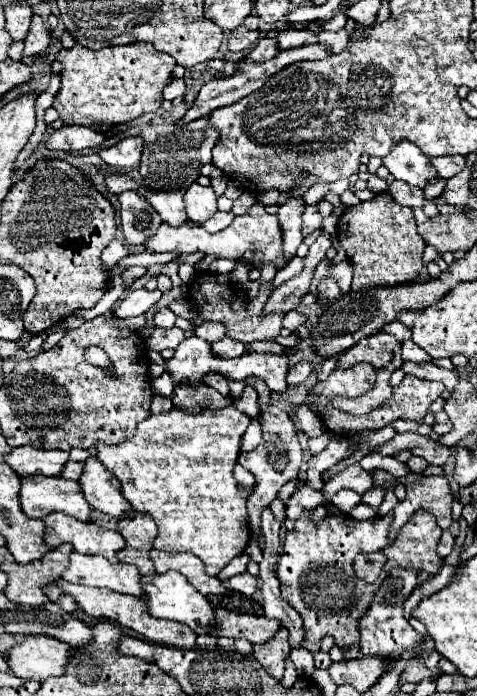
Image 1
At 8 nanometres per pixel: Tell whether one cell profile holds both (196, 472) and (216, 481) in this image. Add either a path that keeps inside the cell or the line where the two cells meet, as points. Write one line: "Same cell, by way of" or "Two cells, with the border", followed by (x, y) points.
Same cell, by way of (205, 473)

